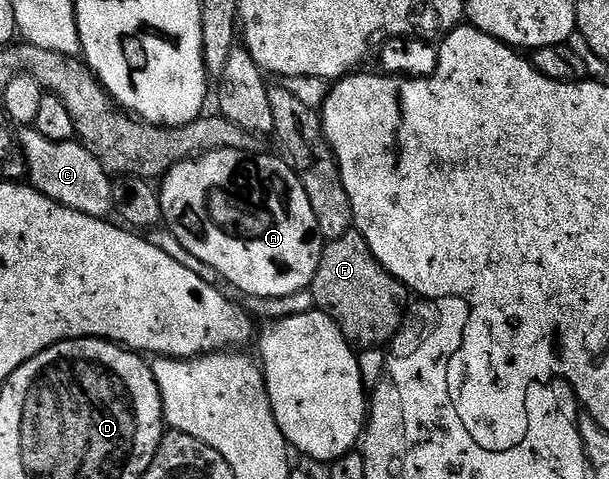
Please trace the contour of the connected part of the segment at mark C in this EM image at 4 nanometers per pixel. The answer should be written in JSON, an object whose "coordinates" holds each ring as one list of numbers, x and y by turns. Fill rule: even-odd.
{"coordinates":[[22,129,17,132,18,143,26,158,26,173,29,186,44,197,76,209,88,217,107,218,114,211,114,185,110,172,103,169,100,161,81,142,57,143,48,141,40,132]]}

